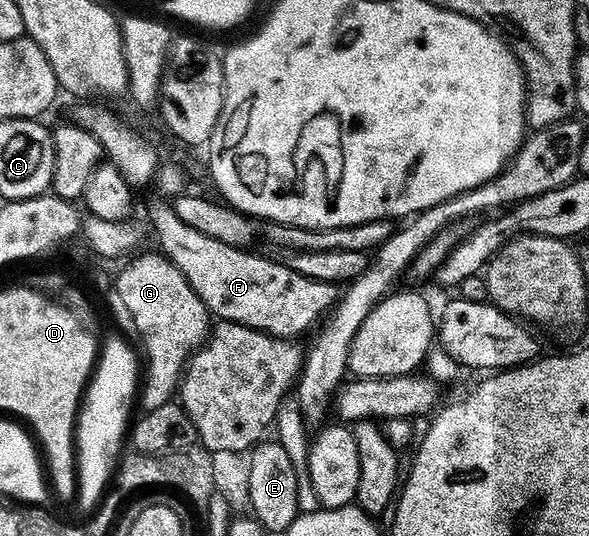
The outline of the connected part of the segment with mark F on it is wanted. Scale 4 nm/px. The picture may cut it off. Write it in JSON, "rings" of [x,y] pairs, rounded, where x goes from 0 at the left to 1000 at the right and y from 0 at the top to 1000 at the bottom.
{"rings":[[[290,379],[261,382],[248,403],[256,416],[263,451],[267,448],[272,453],[270,468],[284,478],[295,496],[302,496],[302,504],[309,504],[329,549],[343,556],[355,584],[368,599],[409,604],[419,612],[450,619],[453,627],[469,627],[474,634],[501,636],[509,631],[503,627],[513,625],[514,619],[526,618],[528,621],[538,610],[537,601],[543,590],[555,591],[574,565],[572,532],[520,519],[489,498],[487,491],[467,493],[448,478],[433,478],[433,468],[384,459],[384,451],[370,451],[370,444],[350,444],[350,437],[336,437],[329,422],[316,422],[316,414],[302,407]]]}

